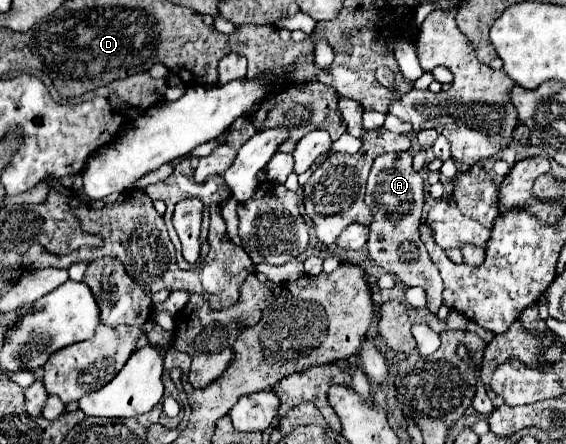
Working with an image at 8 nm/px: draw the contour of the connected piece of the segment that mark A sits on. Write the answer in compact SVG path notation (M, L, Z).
M408 151L386 153L374 159L368 177L368 189L366 189L366 203L374 217L370 225L368 253L388 273L394 273L406 287L414 287L414 285L422 287L426 291L428 309L436 313L442 307L442 279L436 265L430 261L418 233L422 207L424 207L422 183L424 181L420 173L412 167L412 155Z

